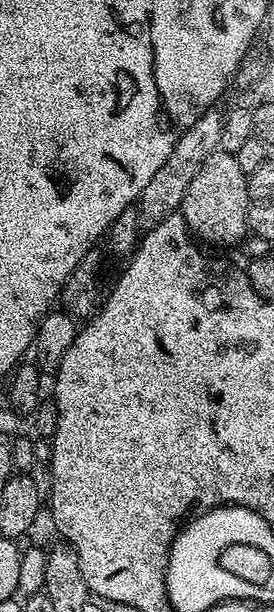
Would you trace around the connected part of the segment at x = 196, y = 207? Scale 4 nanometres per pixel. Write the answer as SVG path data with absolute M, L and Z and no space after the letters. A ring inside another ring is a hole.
M215 151L202 164L200 171L196 171L192 183L188 183L188 191L184 191L180 212L191 234L199 242L207 246L241 246L245 242L250 233L248 211L252 204L248 195L247 176L247 173L240 171L240 163L235 154L221 151Z

